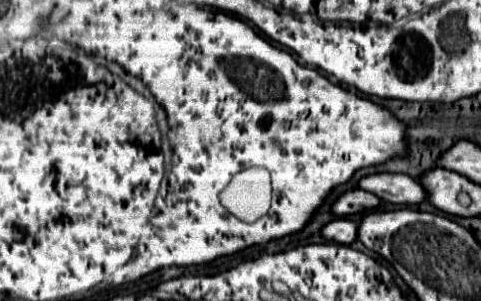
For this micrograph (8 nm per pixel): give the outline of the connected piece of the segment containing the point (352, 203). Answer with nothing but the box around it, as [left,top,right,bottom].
[331,190,381,216]

